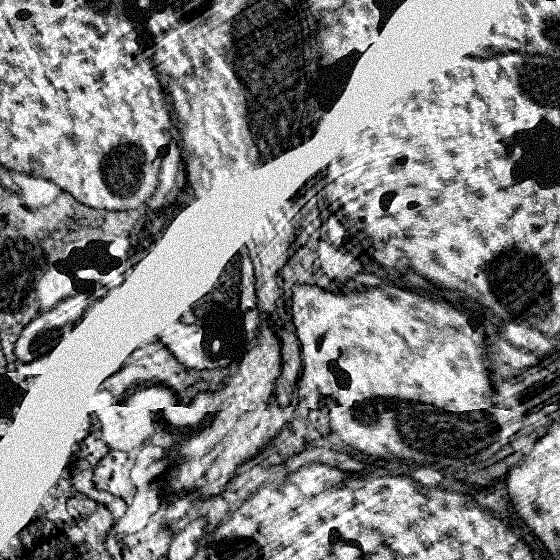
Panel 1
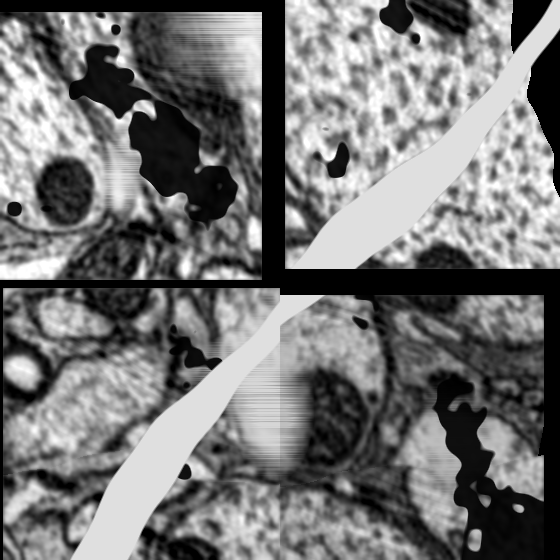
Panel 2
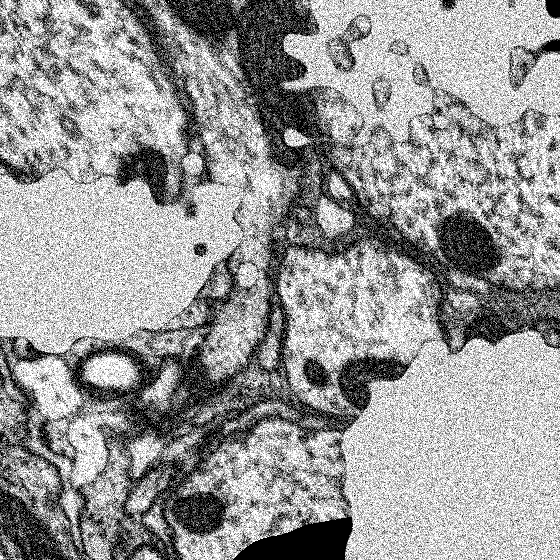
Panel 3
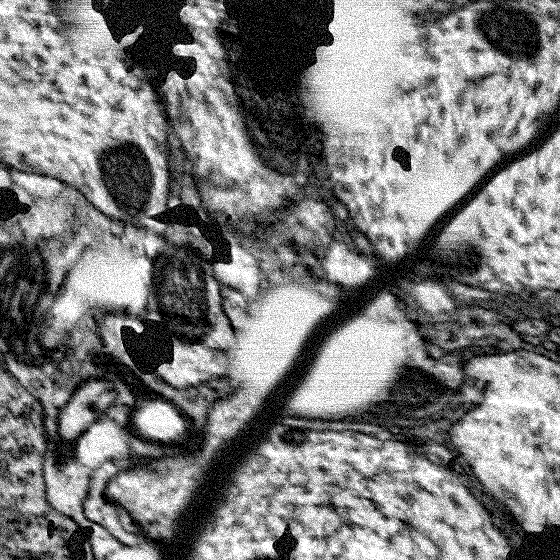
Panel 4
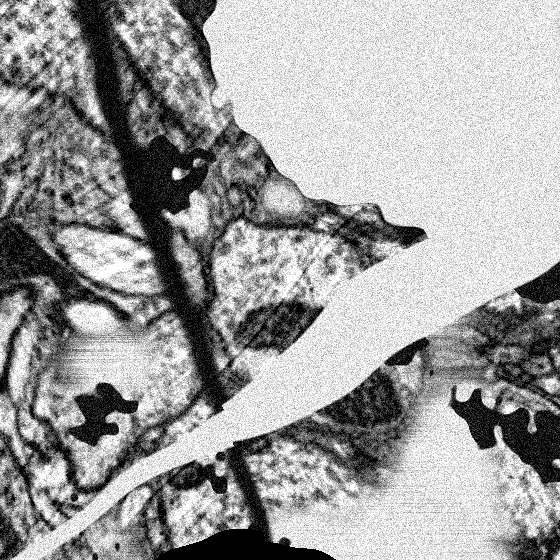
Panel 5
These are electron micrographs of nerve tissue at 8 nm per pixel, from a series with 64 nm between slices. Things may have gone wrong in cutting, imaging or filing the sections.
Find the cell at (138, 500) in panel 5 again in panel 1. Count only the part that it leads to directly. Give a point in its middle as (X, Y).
(183, 549)

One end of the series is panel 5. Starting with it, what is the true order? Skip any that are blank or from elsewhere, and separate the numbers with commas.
5, 4, 2, 1, 3

